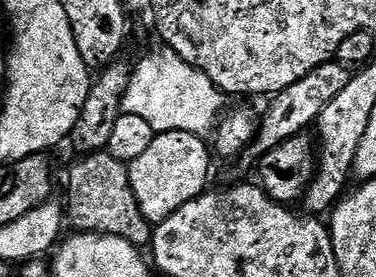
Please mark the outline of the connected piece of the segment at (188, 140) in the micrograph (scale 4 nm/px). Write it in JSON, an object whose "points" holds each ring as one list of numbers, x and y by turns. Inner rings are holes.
{"points":[[165,132,156,134,153,144,142,156,137,156,127,167,137,204,145,219,152,224,165,221,177,208,189,204,208,189,207,177,211,174,211,154,202,137,193,132]]}

